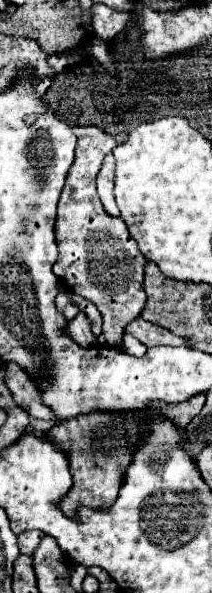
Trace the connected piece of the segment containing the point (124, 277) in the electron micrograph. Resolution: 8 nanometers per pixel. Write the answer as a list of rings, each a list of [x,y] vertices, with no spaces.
[[[74,126],[72,132],[78,138],[76,160],[68,172],[56,216],[56,240],[60,256],[54,264],[54,274],[74,294],[90,300],[102,314],[104,326],[98,336],[106,346],[120,346],[124,326],[128,320],[140,316],[146,294],[142,288],[146,258],[138,250],[136,240],[130,236],[122,218],[112,218],[100,206],[96,194],[96,176],[102,160],[116,148],[116,140],[96,126]]]

